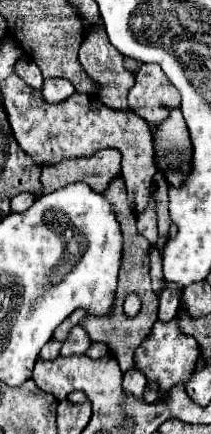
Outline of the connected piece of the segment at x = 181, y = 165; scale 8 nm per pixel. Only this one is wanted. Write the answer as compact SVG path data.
M176 108L168 120L154 128L154 148L158 168L164 172L170 186L182 184L190 170L190 138L182 112Z

